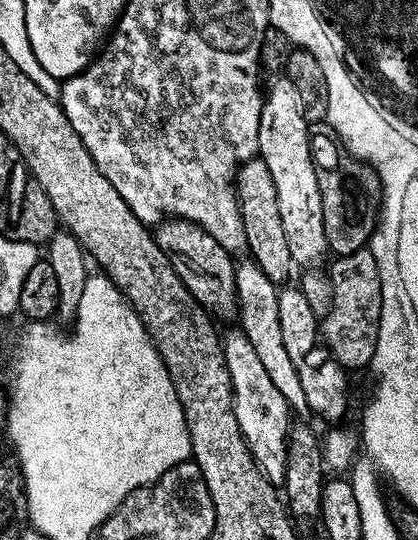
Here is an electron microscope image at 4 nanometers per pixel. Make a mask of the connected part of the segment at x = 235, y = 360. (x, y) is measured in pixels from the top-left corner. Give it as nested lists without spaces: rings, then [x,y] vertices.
[[[241,329],[225,333],[222,352],[226,355],[228,373],[234,390],[234,412],[236,421],[244,433],[244,441],[256,461],[256,465],[269,483],[282,485],[286,482],[286,441],[292,426],[292,410],[286,399],[272,385],[272,377],[268,377],[268,369],[264,369],[256,349],[252,349],[252,341]]]

